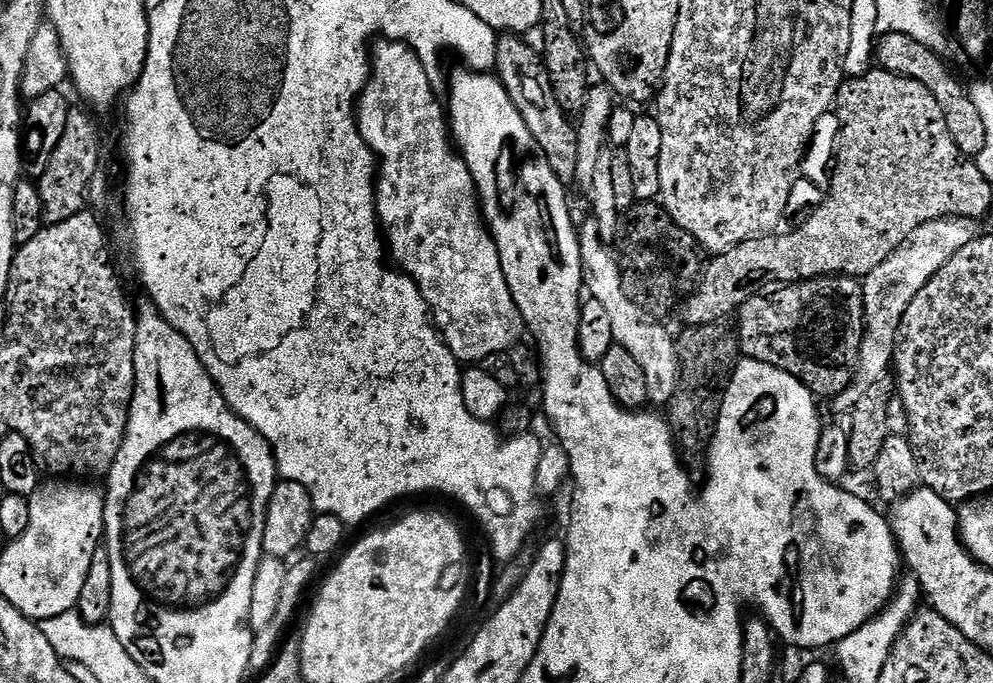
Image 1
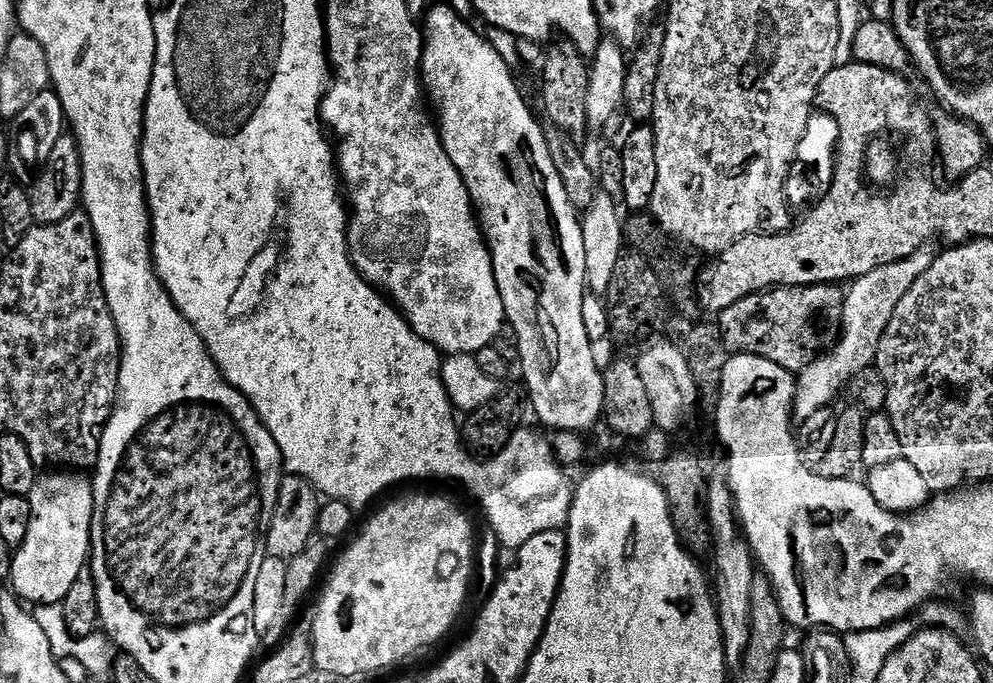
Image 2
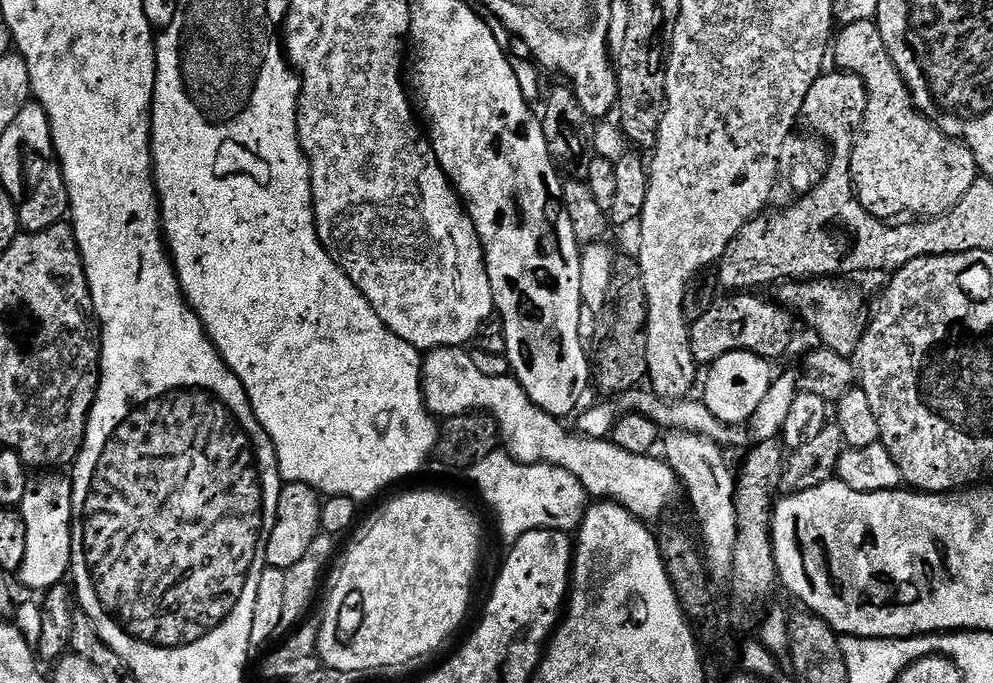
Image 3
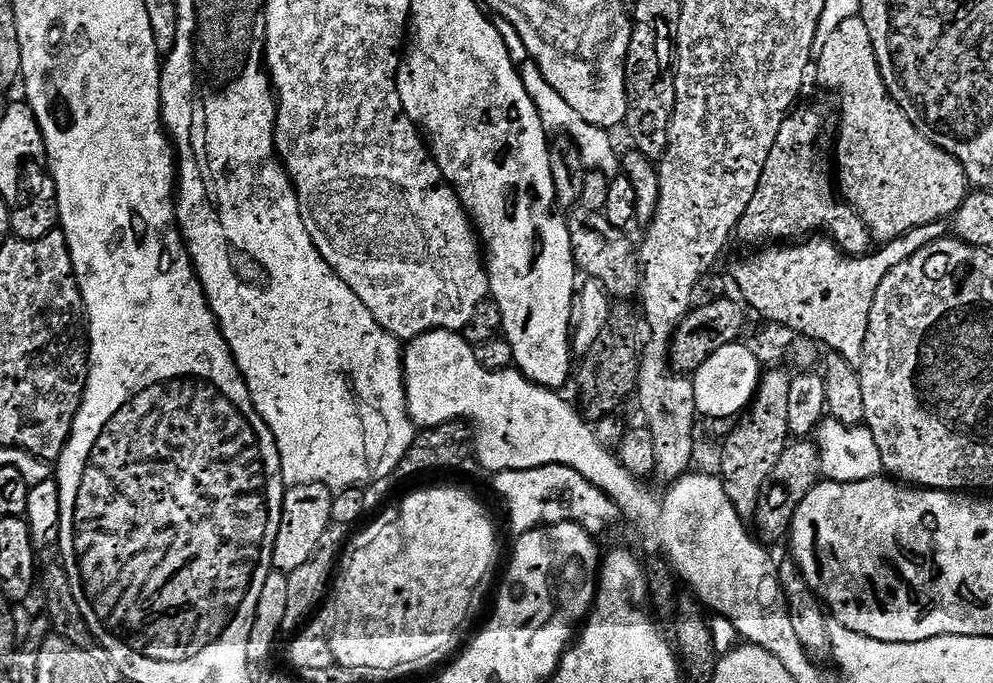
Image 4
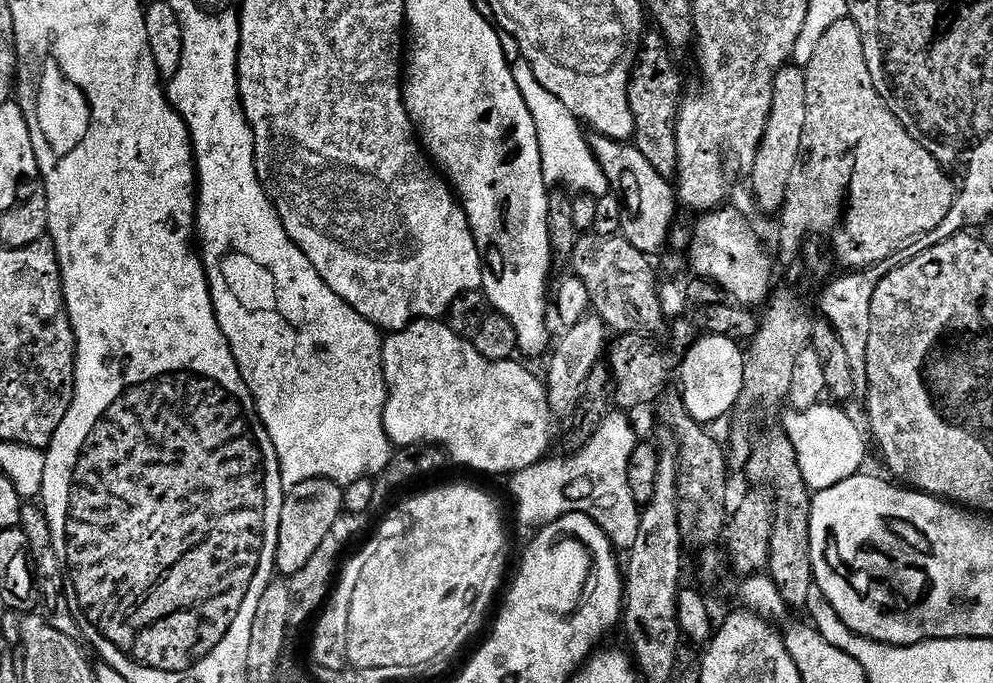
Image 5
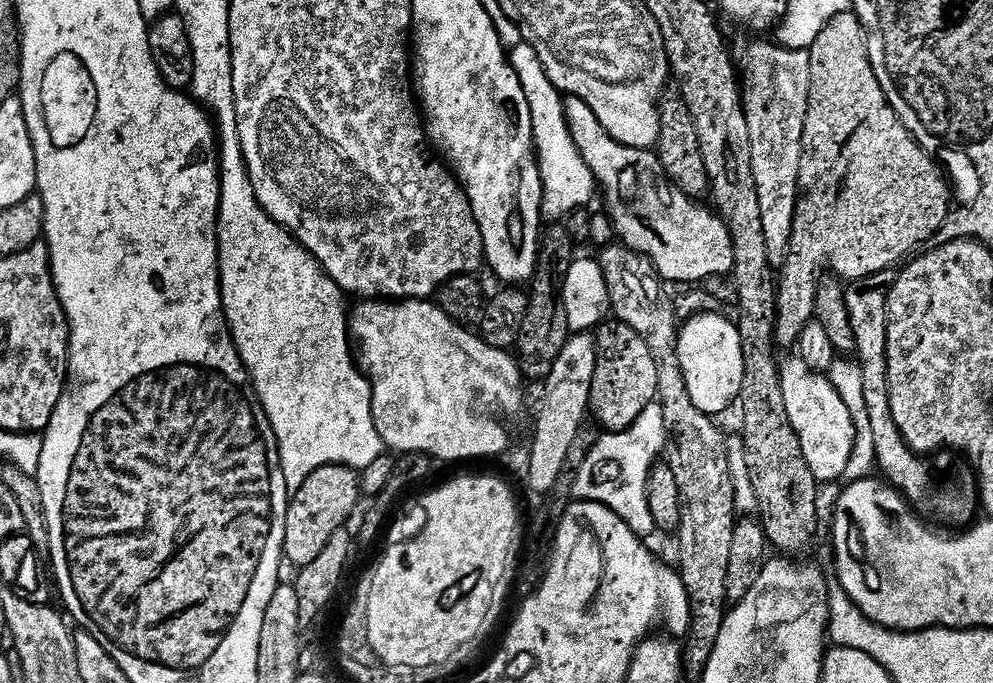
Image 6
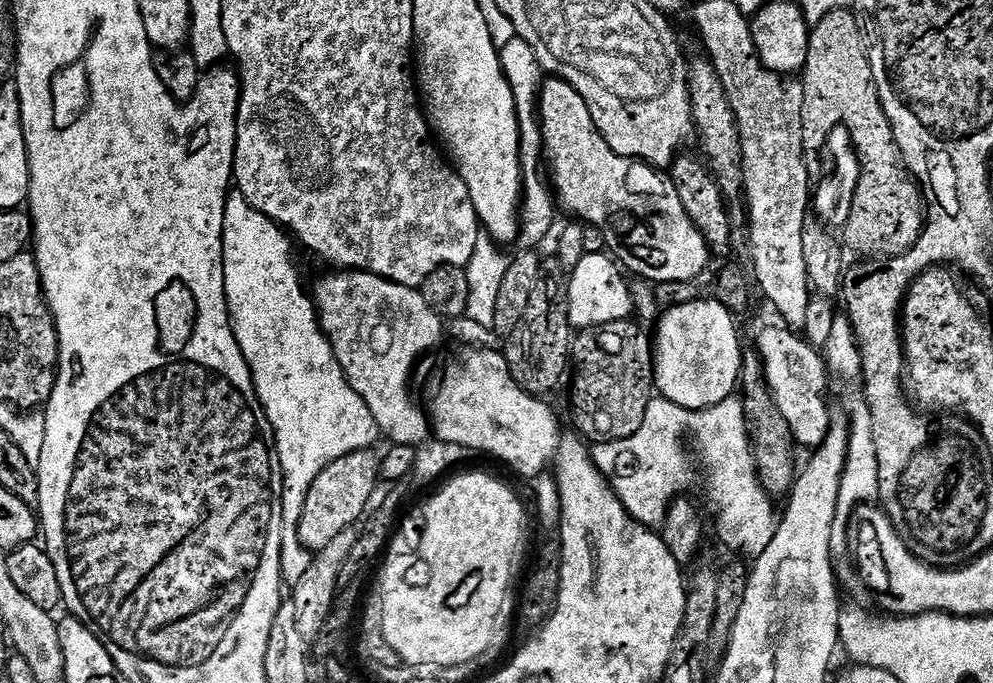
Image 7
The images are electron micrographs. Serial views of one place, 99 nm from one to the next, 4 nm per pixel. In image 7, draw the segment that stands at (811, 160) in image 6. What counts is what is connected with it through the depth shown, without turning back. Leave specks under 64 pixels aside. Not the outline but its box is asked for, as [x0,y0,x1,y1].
[802,8,926,258]

